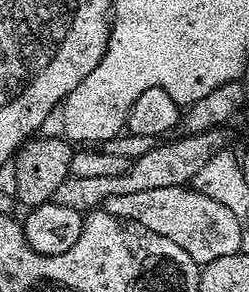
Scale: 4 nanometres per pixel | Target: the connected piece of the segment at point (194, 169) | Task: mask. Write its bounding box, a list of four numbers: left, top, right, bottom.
[53,128,227,214]

